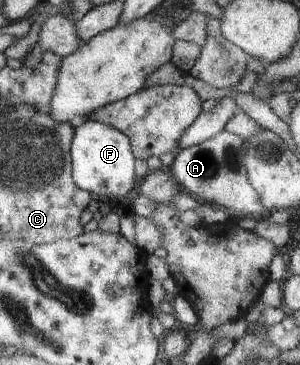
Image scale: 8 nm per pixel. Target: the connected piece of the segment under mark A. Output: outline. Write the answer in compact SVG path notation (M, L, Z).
M223 130L215 137L202 141L200 144L180 150L174 157L172 164L165 169L171 171L172 178L187 194L191 195L199 203L225 208L231 215L234 214L240 217L251 216L258 220L264 219L268 215L266 207L262 204L262 199L253 189L246 176L246 169L243 162L243 150L245 146L245 139L237 133L232 134Z

